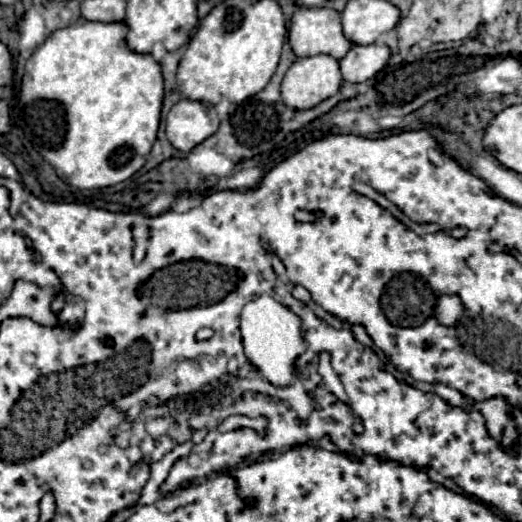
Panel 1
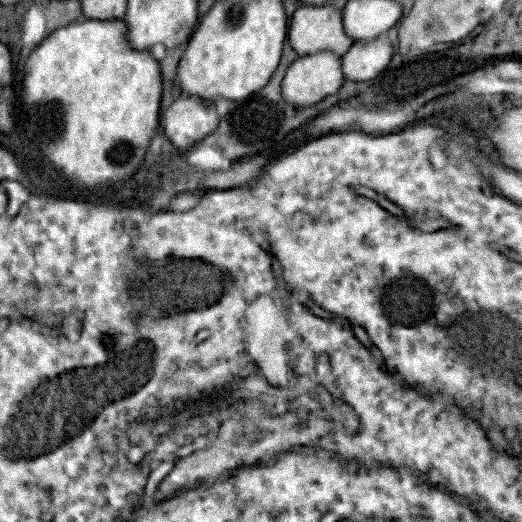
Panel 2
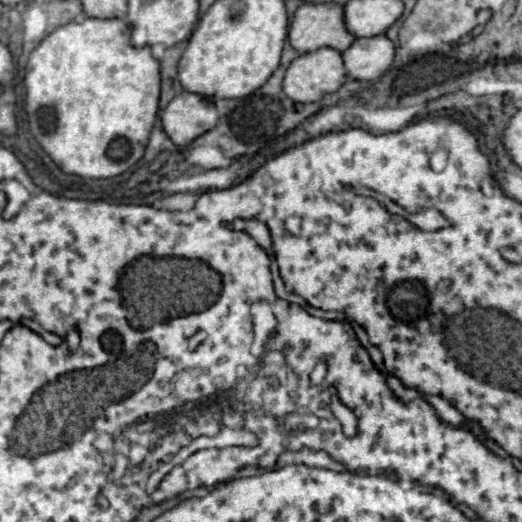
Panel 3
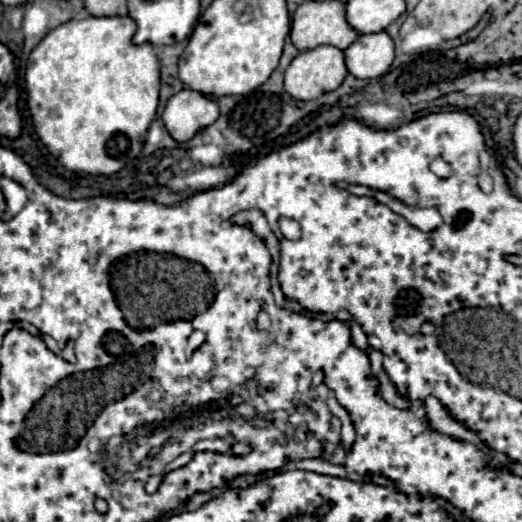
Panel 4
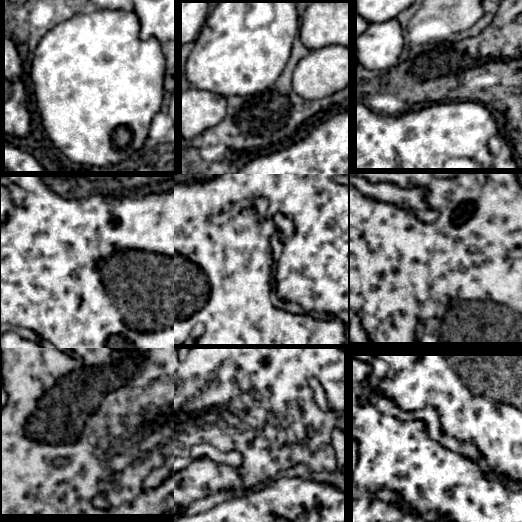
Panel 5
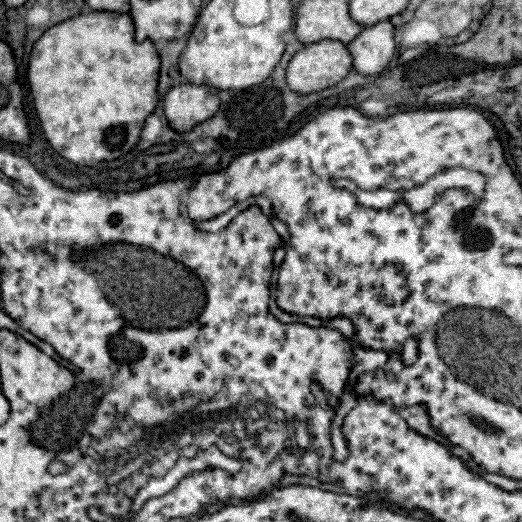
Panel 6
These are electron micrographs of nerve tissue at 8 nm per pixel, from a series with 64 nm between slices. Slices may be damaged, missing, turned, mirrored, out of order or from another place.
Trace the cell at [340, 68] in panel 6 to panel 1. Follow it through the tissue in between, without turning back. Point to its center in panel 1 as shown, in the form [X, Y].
[310, 81]

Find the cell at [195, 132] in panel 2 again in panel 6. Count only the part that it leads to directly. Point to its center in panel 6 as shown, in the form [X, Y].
[186, 106]

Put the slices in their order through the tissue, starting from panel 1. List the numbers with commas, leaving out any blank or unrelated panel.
1, 2, 3, 4, 5, 6

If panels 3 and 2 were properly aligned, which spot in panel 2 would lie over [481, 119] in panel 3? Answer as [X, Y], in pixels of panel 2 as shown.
[481, 119]

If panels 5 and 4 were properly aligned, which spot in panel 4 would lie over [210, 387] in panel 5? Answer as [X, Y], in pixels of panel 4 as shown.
[215, 386]

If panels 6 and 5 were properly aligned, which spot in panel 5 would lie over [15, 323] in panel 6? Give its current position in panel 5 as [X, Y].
[15, 325]

